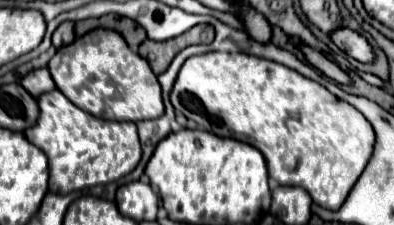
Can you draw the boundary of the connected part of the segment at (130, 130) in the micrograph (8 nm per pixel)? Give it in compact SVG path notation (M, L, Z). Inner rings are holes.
M59 90L39 96L39 120L25 136L49 158L49 192L69 194L97 184L115 182L135 170L141 160L141 144L133 122L109 122L77 108Z

